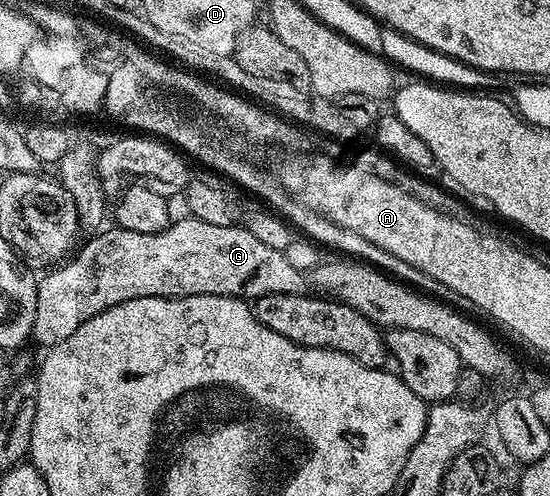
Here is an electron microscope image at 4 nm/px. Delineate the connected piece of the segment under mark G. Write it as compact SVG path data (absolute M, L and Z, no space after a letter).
M183 216L154 234L106 229L87 237L90 239L77 247L78 255L76 250L69 260L39 277L32 338L42 348L68 340L84 320L124 300L205 294L253 300L265 294L305 294L308 290L307 275L305 278L283 251L268 248L242 224L204 224L199 218Z

